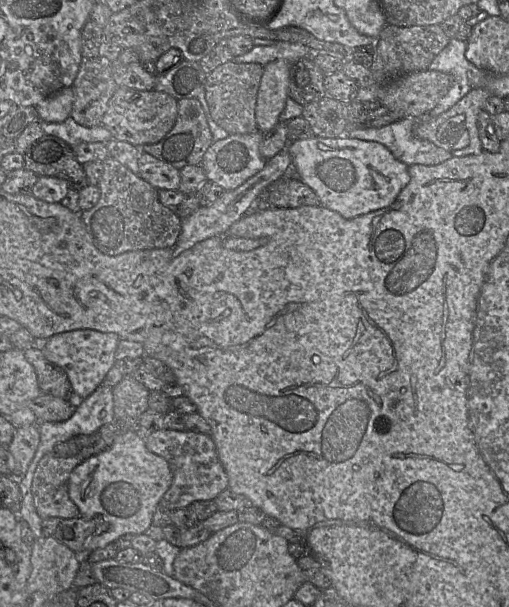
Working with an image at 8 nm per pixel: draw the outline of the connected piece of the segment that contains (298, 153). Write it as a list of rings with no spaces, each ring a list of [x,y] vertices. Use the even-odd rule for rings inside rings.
[[[312,136],[289,142],[286,150],[292,158],[292,169],[287,175],[299,178],[314,190],[322,206],[346,219],[390,206],[410,180],[409,165],[375,141]]]

